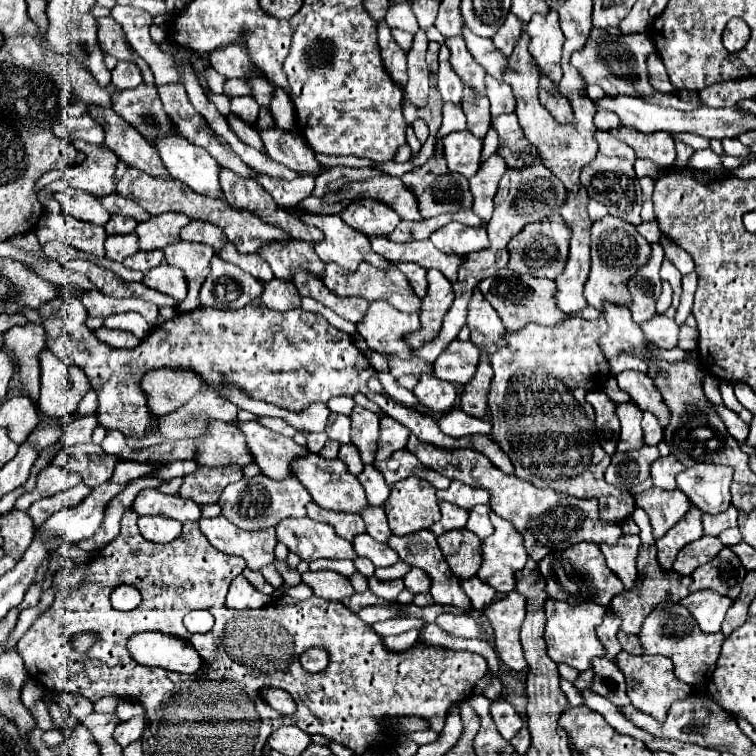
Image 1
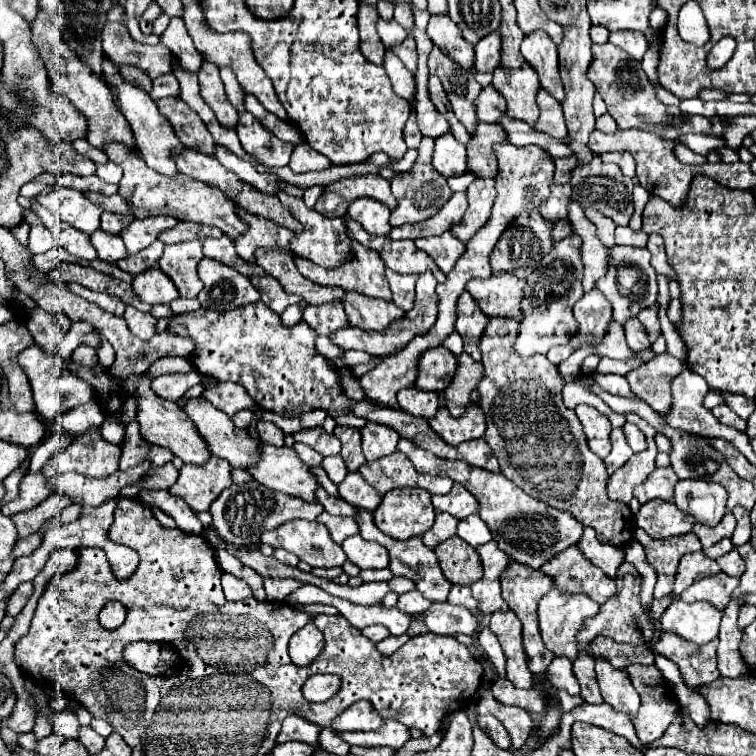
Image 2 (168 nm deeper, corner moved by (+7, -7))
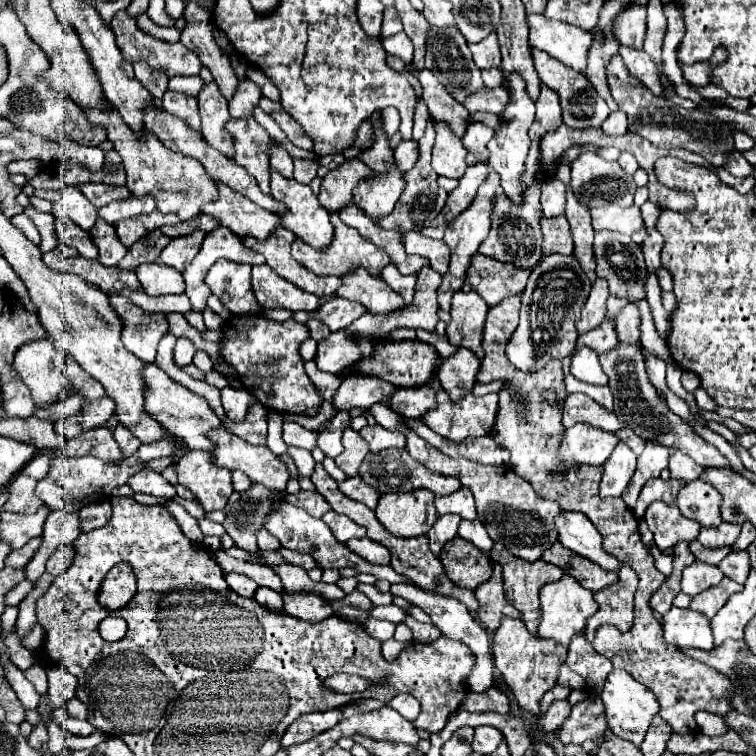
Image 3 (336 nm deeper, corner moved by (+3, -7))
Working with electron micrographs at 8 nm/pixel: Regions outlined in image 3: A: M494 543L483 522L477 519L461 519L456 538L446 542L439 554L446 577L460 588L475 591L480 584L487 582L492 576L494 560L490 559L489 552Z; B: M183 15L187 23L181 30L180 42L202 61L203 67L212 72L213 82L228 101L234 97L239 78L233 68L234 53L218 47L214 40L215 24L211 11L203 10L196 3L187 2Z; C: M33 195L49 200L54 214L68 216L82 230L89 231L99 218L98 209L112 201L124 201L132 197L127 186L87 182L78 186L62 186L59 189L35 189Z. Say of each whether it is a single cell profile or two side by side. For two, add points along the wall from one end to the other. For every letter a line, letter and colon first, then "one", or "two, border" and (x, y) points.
A: two, border (456, 535), (470, 541), (488, 553)
B: one
C: two, border (78, 186), (83, 195), (97, 209)

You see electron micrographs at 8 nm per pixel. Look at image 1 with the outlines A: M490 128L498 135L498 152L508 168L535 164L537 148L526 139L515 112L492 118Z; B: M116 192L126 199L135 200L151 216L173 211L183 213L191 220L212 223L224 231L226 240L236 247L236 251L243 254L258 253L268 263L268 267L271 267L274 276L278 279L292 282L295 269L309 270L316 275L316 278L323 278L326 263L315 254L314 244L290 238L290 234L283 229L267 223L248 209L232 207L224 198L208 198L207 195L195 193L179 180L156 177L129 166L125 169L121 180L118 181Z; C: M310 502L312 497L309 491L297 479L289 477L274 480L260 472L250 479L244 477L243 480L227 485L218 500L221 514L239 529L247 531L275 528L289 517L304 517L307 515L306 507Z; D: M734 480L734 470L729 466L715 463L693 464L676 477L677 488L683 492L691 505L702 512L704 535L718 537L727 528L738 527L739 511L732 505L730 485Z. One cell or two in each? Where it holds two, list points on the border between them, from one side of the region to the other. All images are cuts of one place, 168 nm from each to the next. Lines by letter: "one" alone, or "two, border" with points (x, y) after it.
A: one
B: two, border (289, 238), (285, 241), (269, 242), (258, 252)
C: one
D: two, border (731, 505), (717, 513), (702, 512)

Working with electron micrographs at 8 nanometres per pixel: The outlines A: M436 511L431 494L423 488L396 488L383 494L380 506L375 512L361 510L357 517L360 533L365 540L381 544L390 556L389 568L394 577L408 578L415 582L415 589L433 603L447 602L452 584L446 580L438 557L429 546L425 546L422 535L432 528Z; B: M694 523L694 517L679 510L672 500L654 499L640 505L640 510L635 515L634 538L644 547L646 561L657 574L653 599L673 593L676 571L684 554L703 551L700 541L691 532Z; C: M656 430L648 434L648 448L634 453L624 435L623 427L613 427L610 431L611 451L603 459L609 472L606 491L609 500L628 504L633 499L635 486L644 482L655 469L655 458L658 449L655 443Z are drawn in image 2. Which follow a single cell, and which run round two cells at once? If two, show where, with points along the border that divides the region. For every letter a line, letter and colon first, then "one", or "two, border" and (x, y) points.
A: two, border (372, 513), (375, 525), (390, 537), (400, 540), (415, 535), (420, 537)
B: two, border (636, 526), (641, 527), (652, 537), (656, 538), (690, 531)
C: two, border (635, 453), (622, 465), (609, 475)

